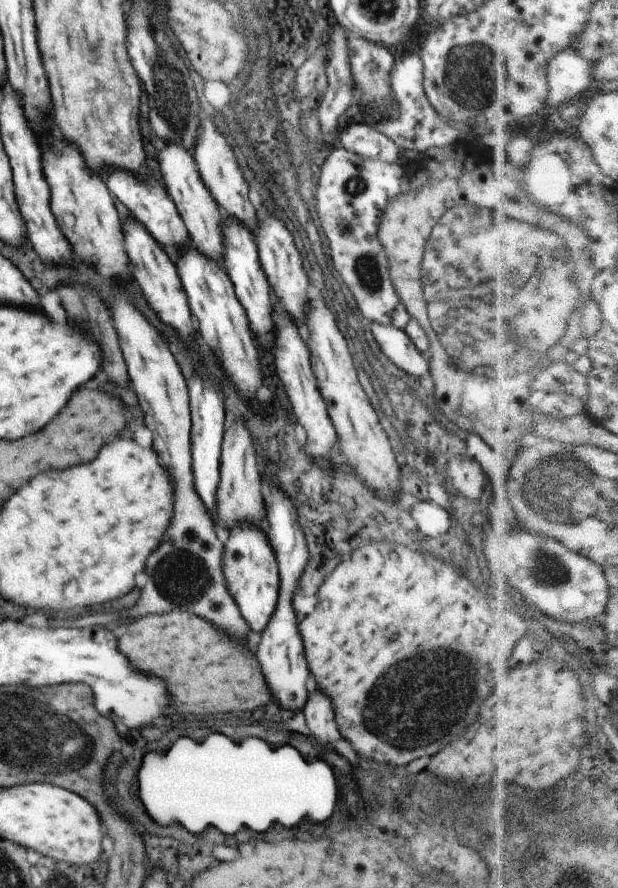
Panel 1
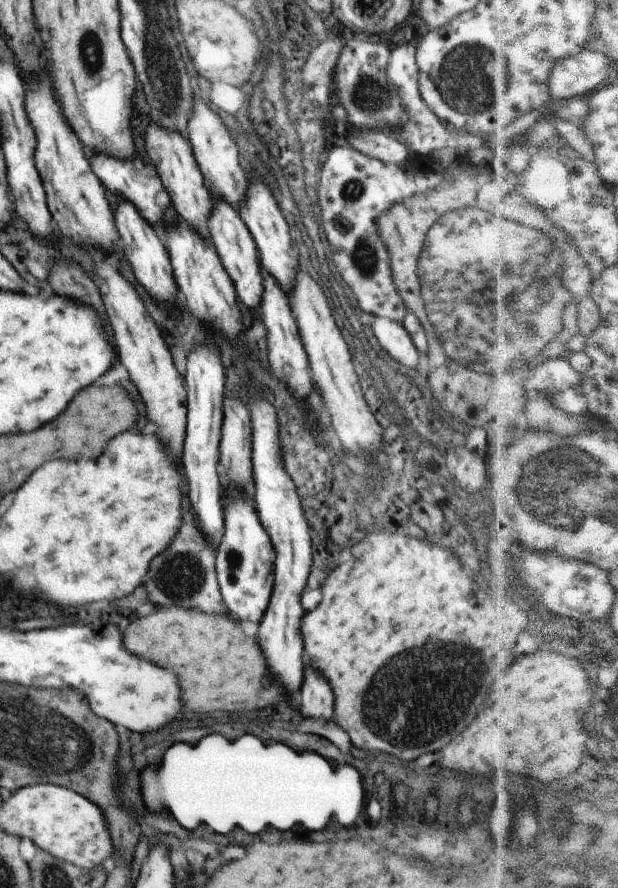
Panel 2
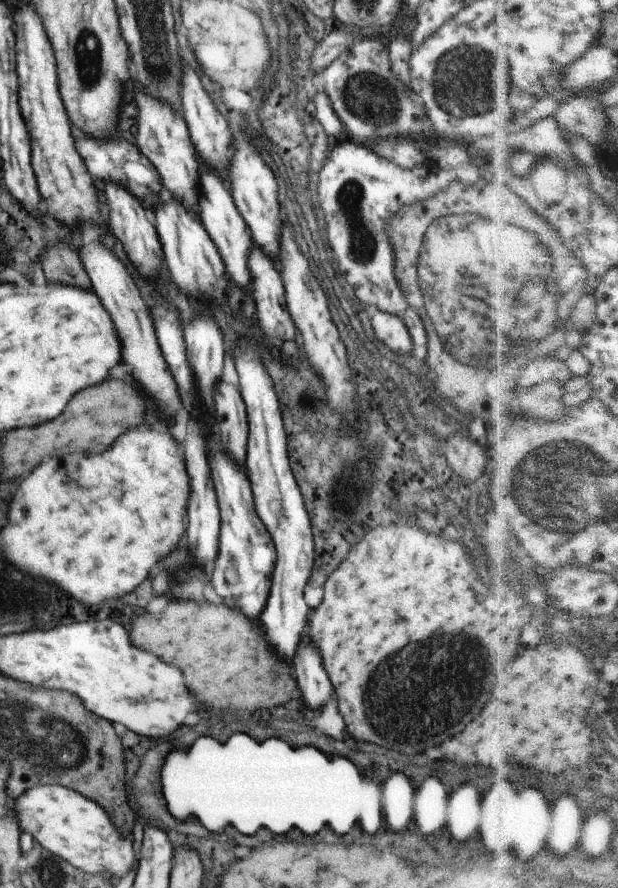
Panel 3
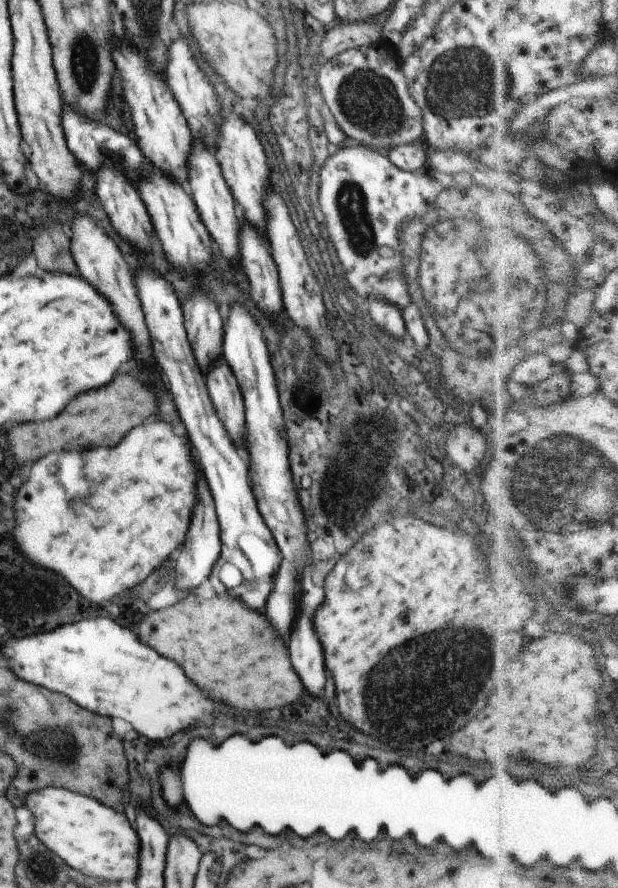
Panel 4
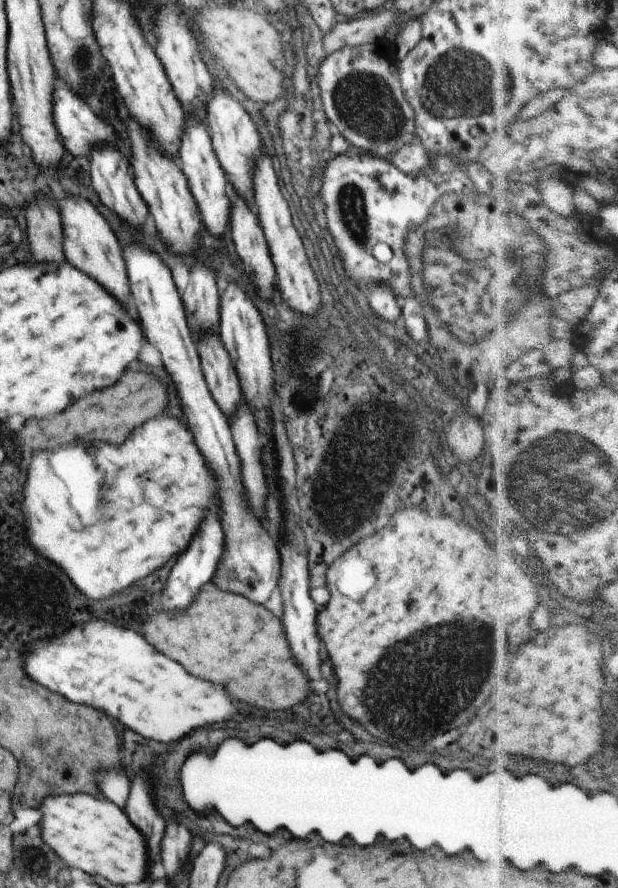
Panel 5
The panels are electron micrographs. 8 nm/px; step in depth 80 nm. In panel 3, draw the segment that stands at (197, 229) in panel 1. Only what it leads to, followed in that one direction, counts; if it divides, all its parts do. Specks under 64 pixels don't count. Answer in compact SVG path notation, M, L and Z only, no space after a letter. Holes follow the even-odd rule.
M136 94L140 116L138 116L138 148L160 172L164 188L181 201L191 213L199 210L199 168L197 152L192 144L185 120L166 103L152 100L146 94Z

